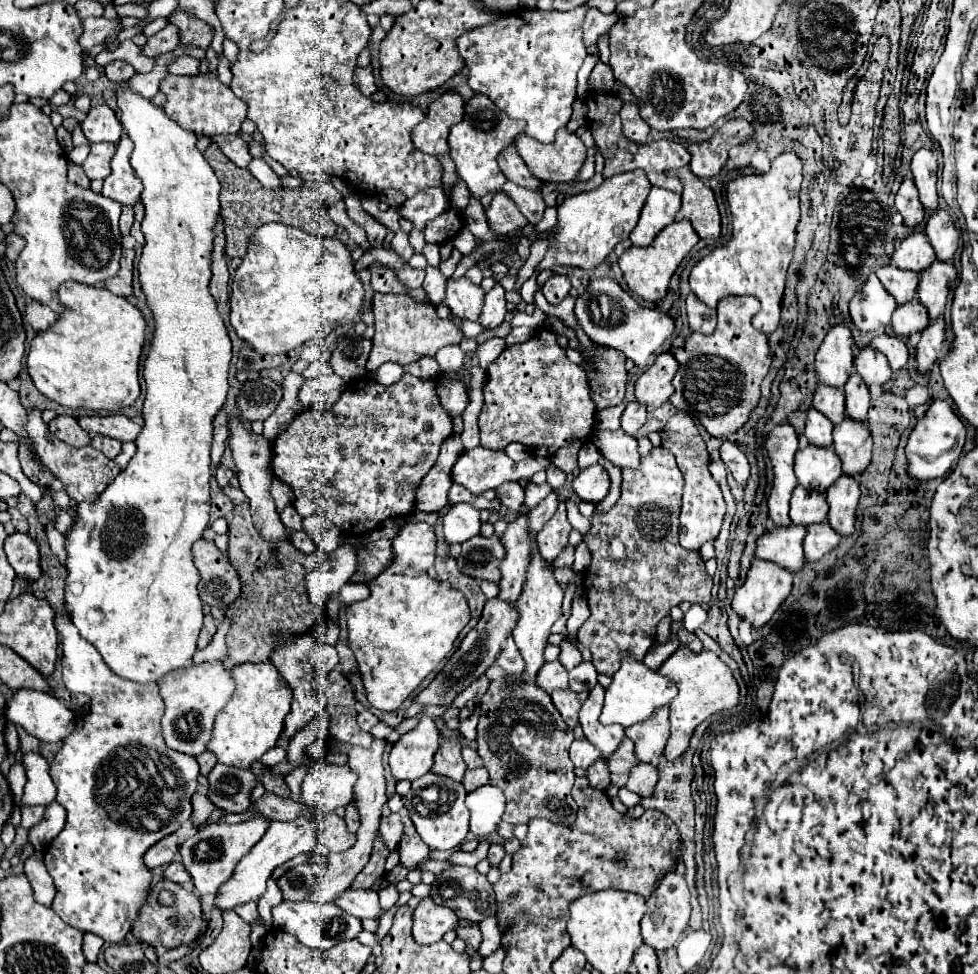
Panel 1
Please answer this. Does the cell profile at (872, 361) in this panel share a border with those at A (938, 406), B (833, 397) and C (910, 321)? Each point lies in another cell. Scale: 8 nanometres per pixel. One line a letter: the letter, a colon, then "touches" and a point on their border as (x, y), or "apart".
A: apart
B: apart
C: apart

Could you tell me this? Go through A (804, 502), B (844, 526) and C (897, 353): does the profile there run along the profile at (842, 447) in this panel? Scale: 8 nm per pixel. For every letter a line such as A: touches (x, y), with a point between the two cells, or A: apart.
A: apart
B: touches (850, 476)
C: apart

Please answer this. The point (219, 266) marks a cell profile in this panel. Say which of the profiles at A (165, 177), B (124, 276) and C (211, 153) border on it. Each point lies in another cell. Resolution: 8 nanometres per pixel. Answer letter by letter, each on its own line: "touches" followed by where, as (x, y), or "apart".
A: touches (211, 268)
B: apart
C: touches (223, 231)

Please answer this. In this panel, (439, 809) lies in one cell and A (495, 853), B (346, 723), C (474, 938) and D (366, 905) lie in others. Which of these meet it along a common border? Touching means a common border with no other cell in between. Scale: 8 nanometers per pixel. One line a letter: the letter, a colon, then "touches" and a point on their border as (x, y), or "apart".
A: apart
B: apart
C: apart
D: apart

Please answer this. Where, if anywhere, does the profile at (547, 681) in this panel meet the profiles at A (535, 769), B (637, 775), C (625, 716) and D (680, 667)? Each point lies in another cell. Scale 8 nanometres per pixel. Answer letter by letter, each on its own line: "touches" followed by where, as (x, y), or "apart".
A: touches (542, 688)
B: apart
C: apart
D: apart

